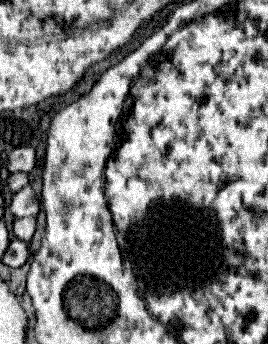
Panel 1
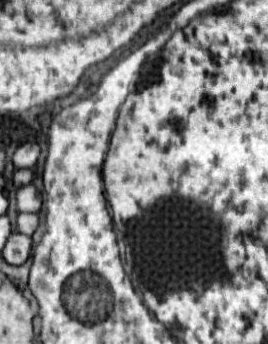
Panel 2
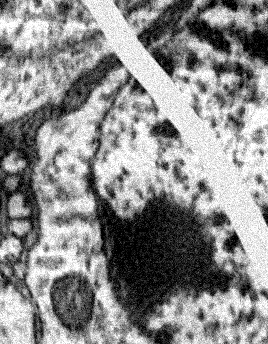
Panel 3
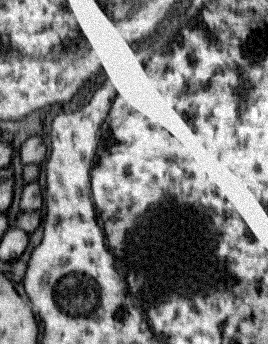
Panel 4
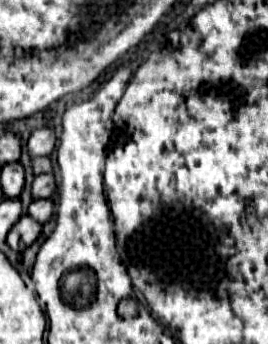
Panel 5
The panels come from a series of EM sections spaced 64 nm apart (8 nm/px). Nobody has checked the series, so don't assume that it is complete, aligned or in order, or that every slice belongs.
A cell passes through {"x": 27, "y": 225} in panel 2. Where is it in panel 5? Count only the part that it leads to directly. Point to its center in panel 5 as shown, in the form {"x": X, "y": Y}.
{"x": 42, "y": 211}

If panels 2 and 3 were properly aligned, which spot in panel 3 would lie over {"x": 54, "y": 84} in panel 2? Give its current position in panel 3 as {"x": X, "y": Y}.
{"x": 43, "y": 92}

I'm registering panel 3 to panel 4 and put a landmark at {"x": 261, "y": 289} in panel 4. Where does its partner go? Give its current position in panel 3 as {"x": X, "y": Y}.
{"x": 257, "y": 290}

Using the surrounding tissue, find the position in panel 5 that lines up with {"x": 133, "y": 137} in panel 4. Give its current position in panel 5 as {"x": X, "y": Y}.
{"x": 142, "y": 129}

